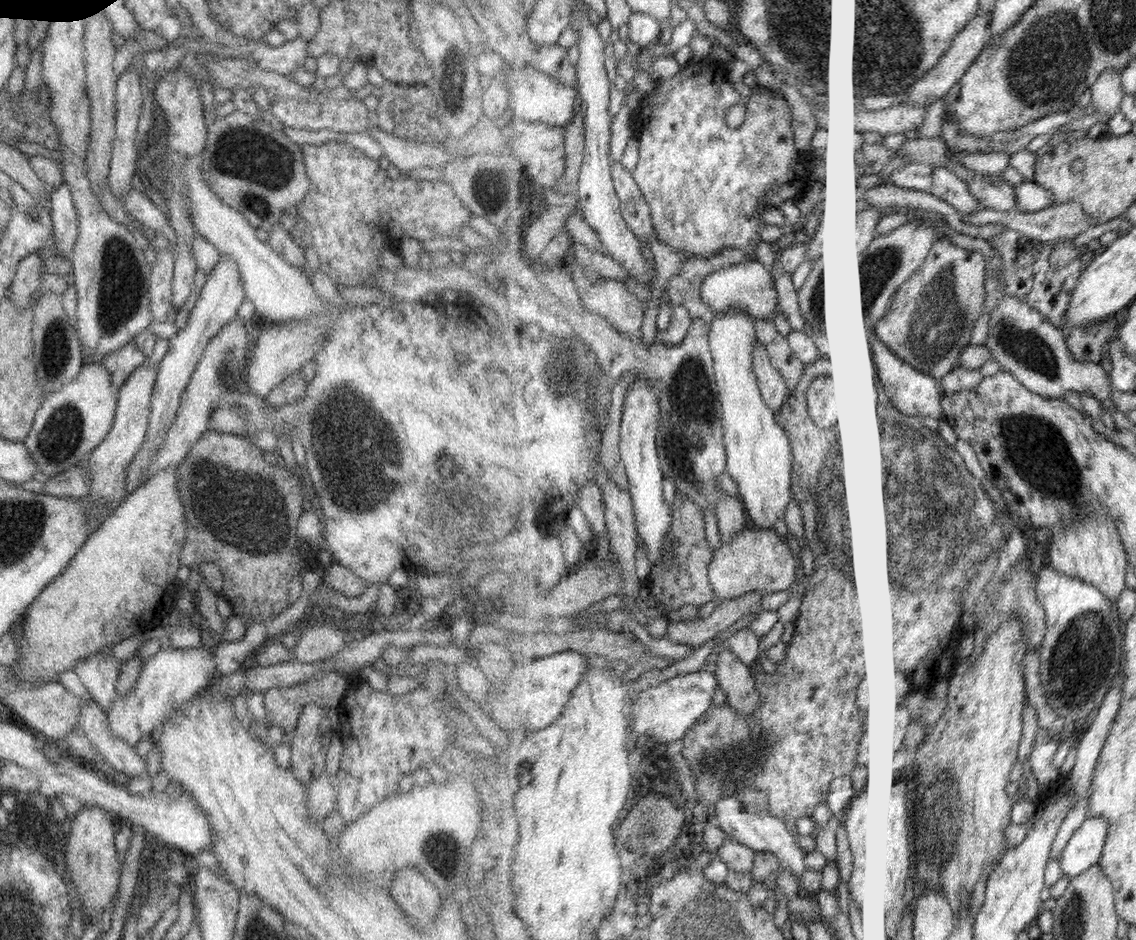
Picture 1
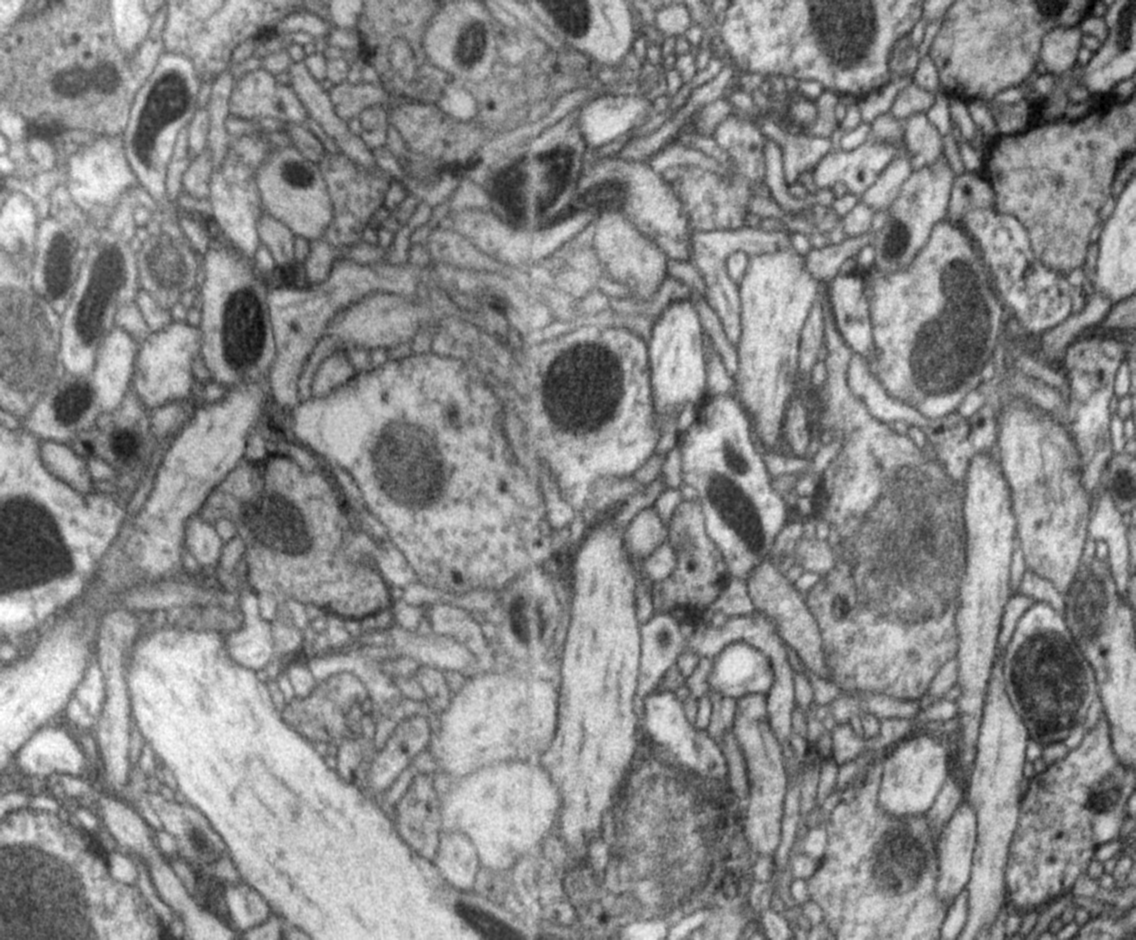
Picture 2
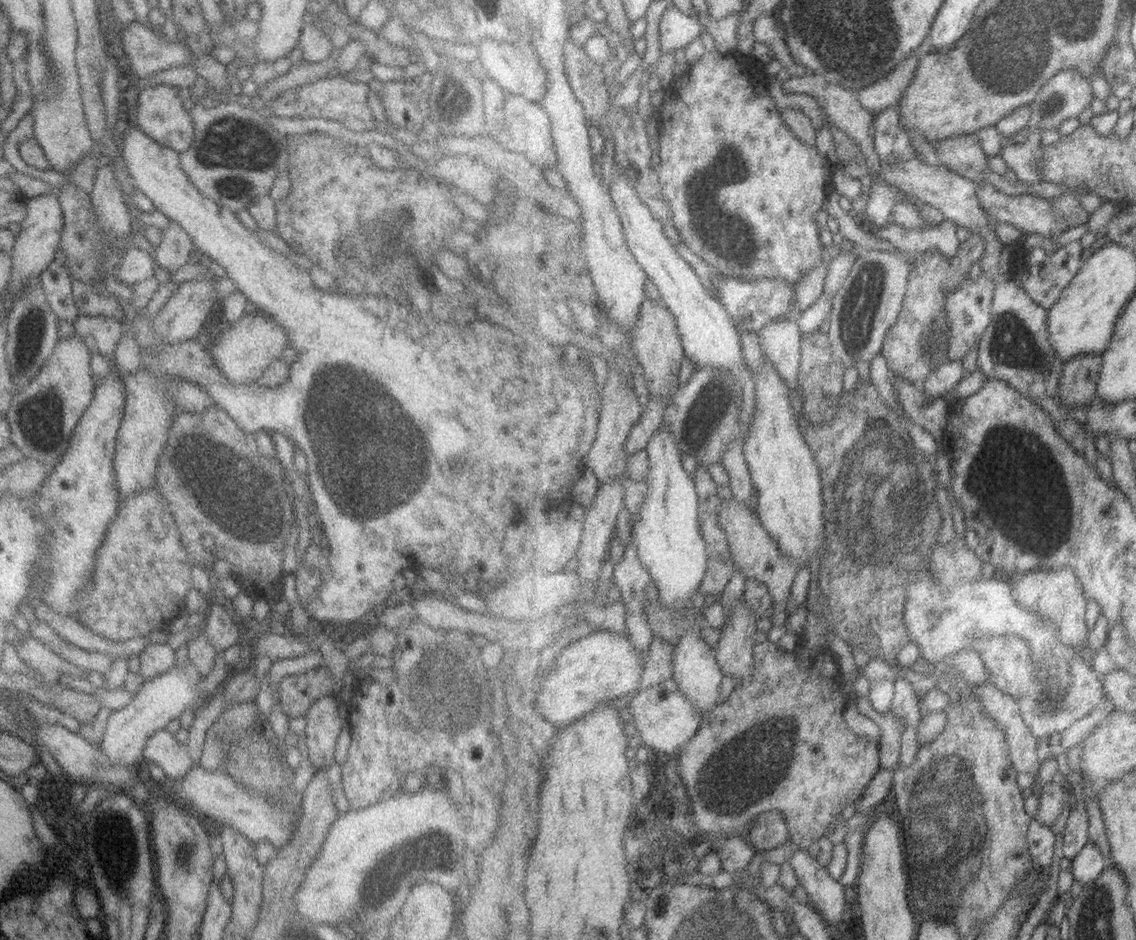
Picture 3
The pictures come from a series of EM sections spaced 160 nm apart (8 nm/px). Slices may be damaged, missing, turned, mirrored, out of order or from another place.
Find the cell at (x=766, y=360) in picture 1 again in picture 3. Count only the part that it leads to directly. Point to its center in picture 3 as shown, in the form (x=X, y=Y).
(x=783, y=341)

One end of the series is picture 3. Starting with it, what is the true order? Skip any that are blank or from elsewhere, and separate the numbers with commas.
3, 1, 2

